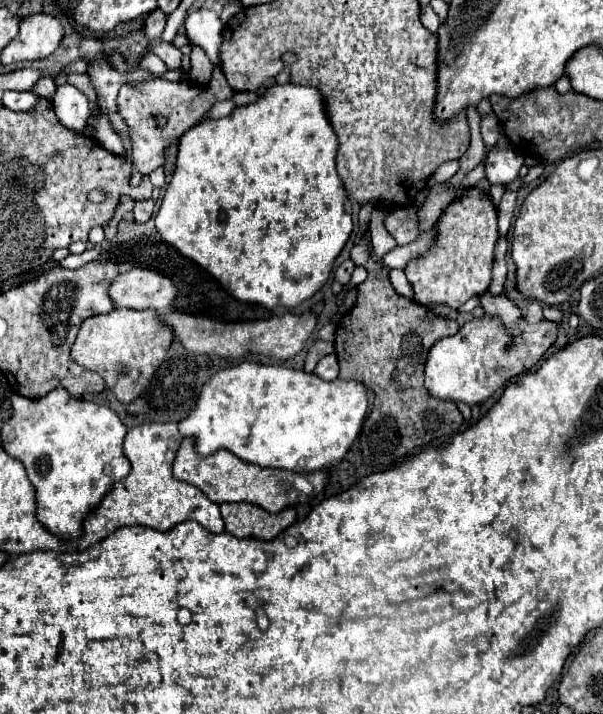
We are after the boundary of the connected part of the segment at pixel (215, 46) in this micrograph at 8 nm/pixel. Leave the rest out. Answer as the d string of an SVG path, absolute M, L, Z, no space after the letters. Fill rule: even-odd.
M199 9L187 15L185 19L185 35L191 45L201 47L213 65L219 65L221 51L221 31L223 23L219 15L211 9Z

